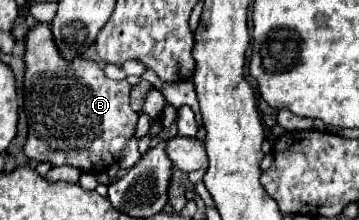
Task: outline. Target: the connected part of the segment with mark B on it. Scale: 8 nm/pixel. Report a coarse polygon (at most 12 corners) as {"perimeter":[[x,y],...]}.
{"perimeter":[[27,33],[23,153],[97,173],[135,135],[129,83]]}

